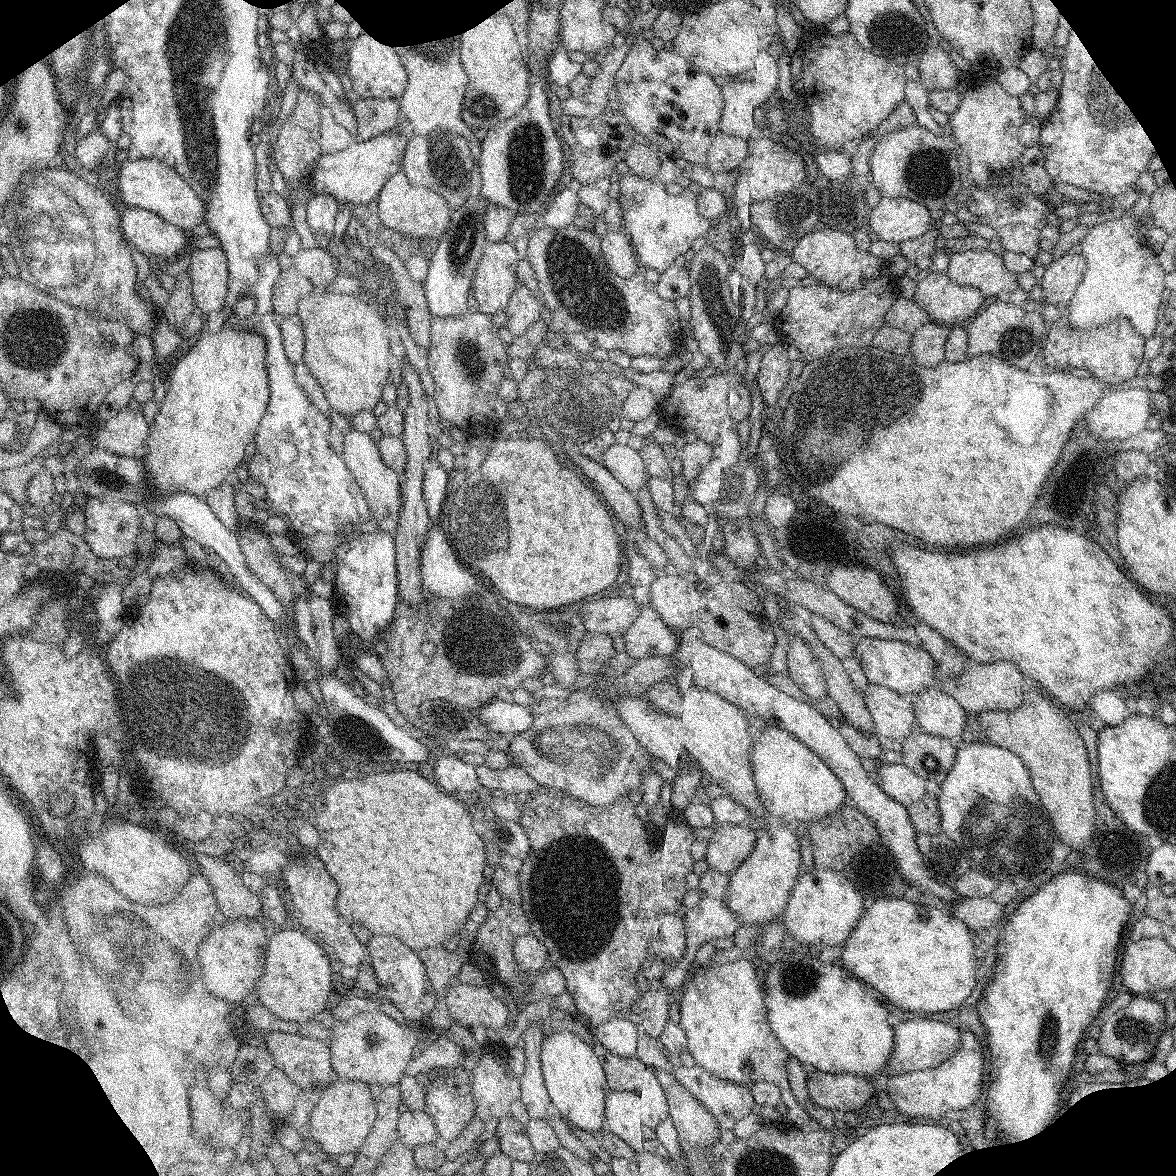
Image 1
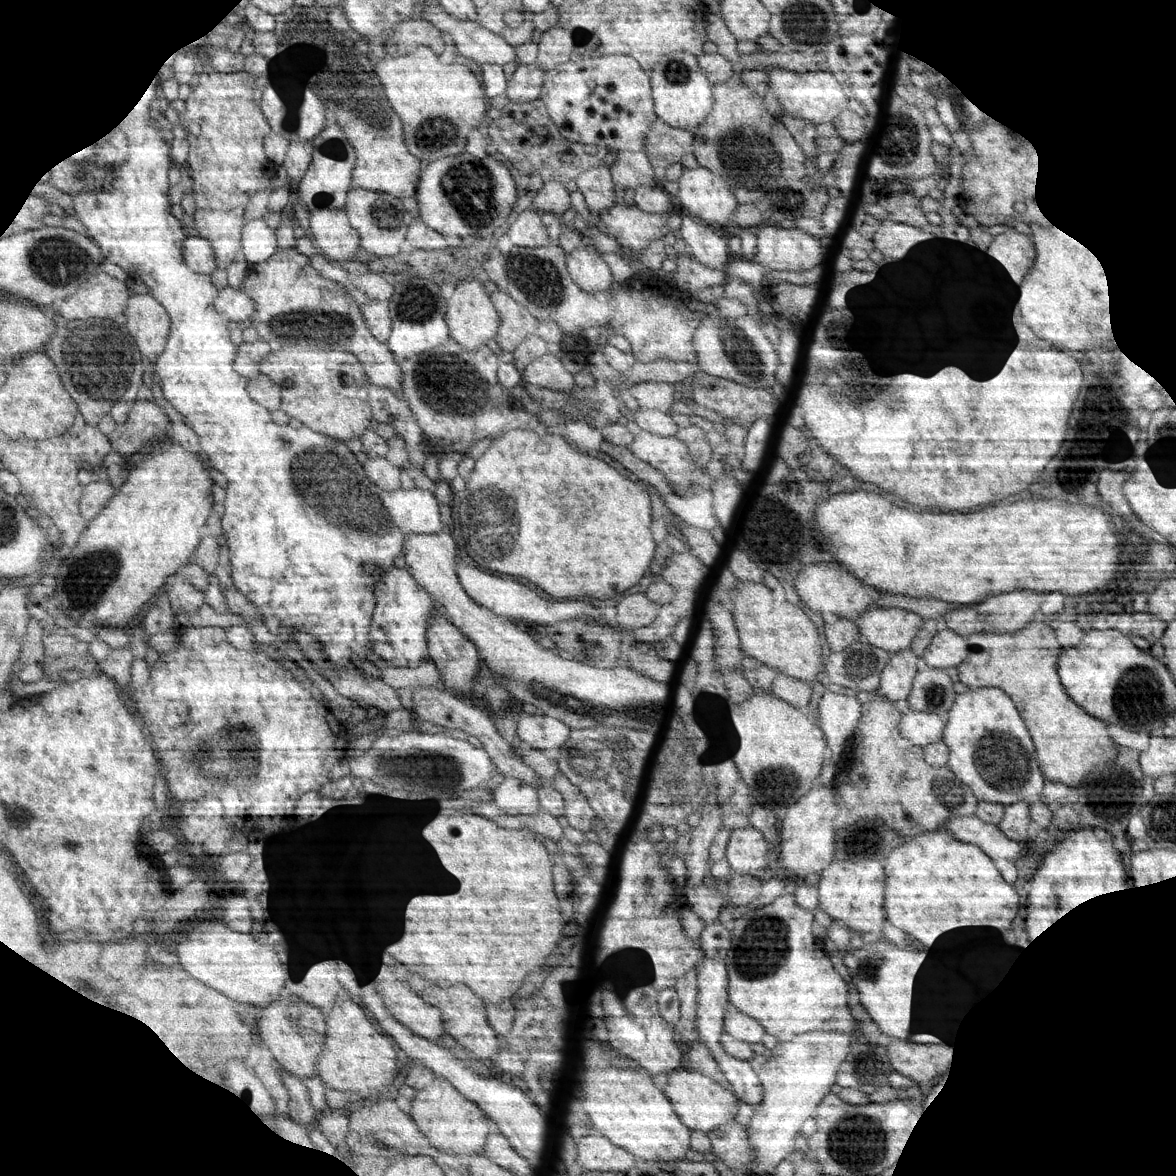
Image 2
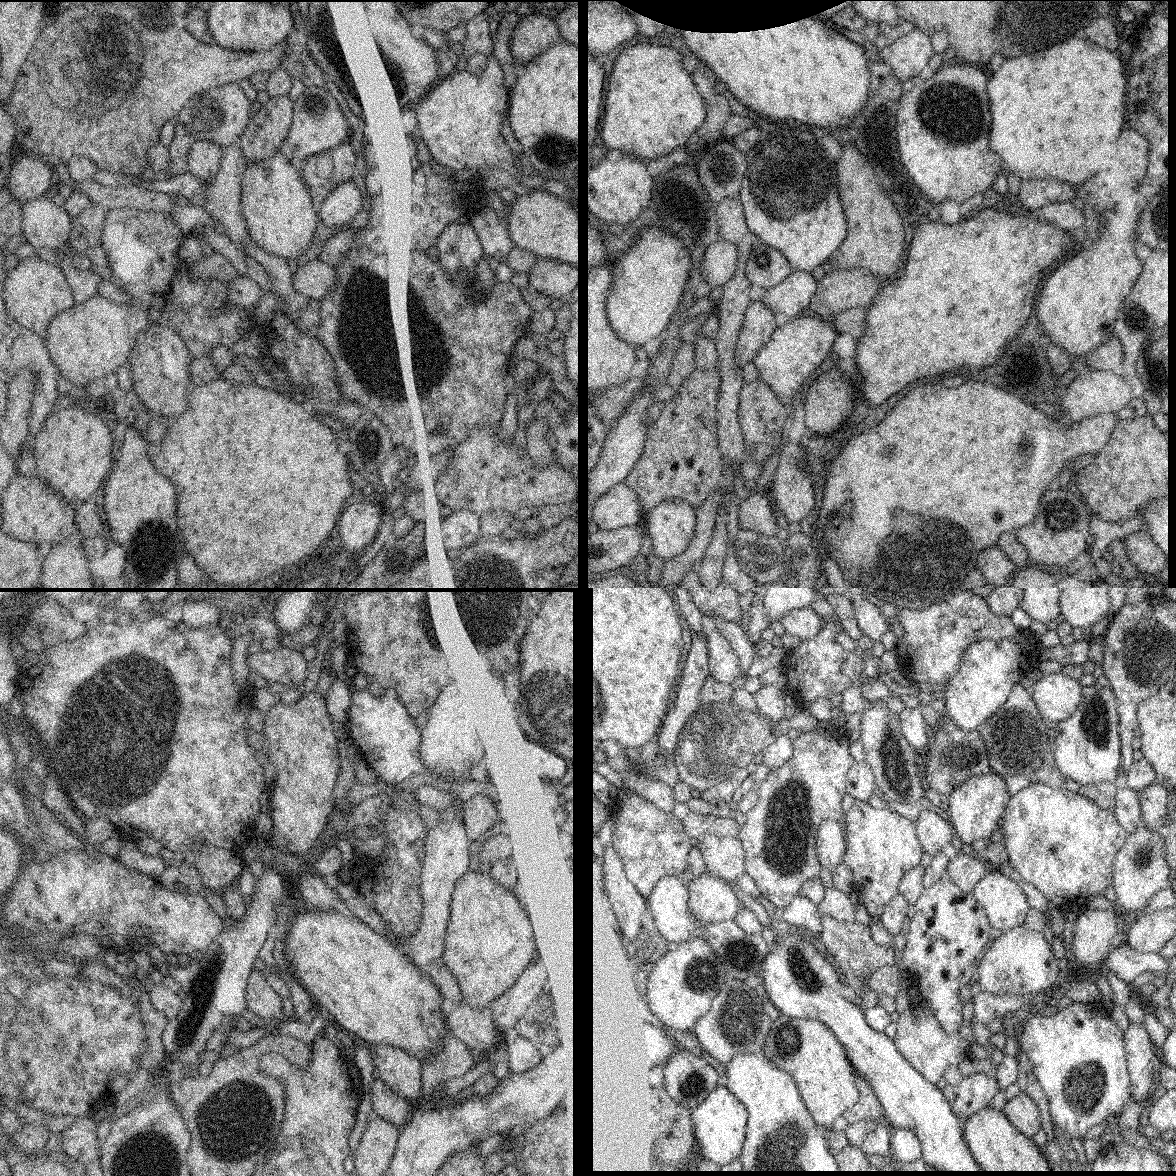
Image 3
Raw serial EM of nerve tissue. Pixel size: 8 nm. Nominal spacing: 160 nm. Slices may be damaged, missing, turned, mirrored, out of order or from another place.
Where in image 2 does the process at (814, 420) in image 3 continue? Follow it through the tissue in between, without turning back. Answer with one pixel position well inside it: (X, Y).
(824, 587)

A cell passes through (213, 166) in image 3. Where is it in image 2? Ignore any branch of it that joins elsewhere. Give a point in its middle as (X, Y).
(595, 1152)

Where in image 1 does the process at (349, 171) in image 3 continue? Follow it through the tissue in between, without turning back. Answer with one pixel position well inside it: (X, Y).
(633, 1074)

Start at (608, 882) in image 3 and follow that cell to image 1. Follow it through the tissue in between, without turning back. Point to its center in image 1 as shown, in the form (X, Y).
(411, 296)

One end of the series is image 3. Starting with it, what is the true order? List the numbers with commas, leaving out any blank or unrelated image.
3, 1, 2

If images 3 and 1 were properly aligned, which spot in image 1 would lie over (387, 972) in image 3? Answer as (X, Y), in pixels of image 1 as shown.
(248, 376)

